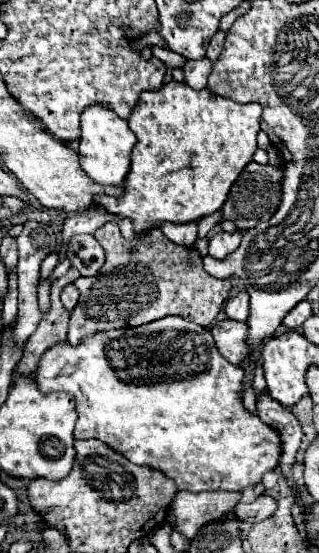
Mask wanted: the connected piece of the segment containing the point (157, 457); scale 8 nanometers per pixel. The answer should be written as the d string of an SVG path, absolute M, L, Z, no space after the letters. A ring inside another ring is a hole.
M162 317L158 321L134 327L134 329L114 329L114 331L106 331L106 333L98 333L98 335L90 335L84 337L78 345L54 345L54 349L48 349L38 363L38 371L36 371L36 381L38 387L44 389L44 393L50 391L66 391L70 395L74 395L74 403L76 403L76 427L74 427L74 437L76 439L98 439L102 443L106 443L108 447L112 447L114 451L122 453L124 457L128 457L132 463L136 465L148 465L154 469L160 469L162 473L166 473L170 479L174 479L176 487L182 491L242 491L250 485L260 483L262 475L266 471L272 471L278 467L278 457L282 453L282 443L278 437L278 431L262 421L258 421L256 413L250 413L248 409L244 409L242 405L242 397L240 397L240 389L242 389L242 379L244 379L244 369L240 365L232 365L230 361L226 361L222 357L222 353L218 351L212 333L206 327L200 327L196 323L190 323L182 317Z

